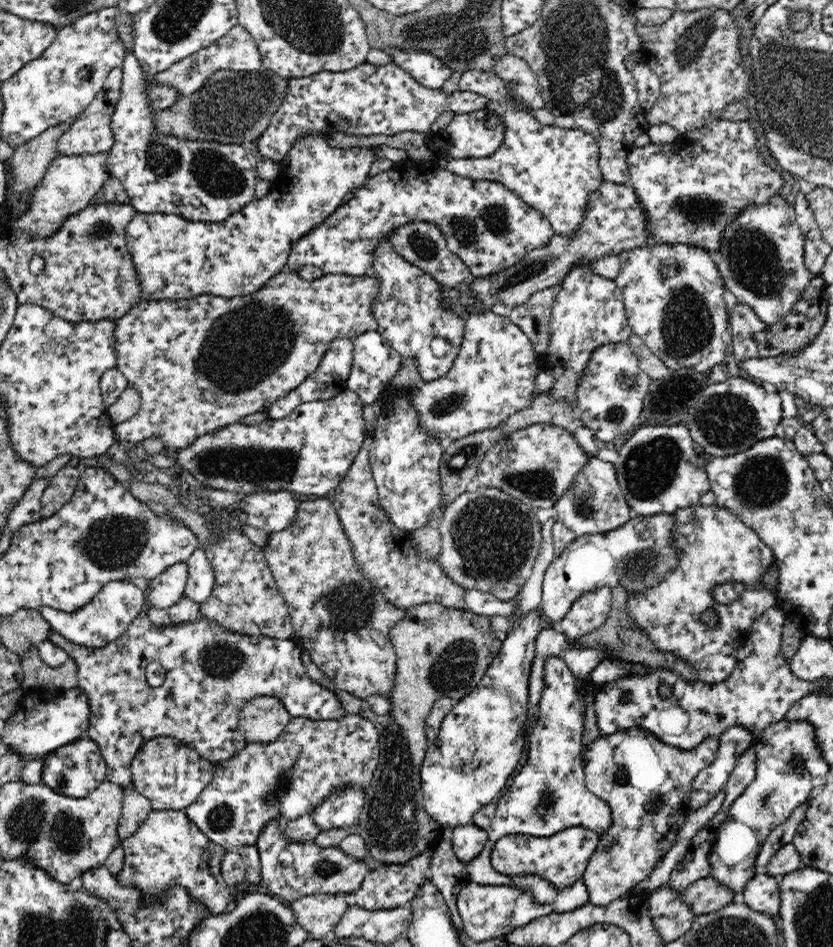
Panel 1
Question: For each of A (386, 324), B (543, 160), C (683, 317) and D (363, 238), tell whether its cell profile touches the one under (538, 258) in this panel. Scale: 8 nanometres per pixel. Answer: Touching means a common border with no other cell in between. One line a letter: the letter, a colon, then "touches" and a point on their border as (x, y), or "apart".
A: touches (447, 308)
B: touches (584, 216)
C: touches (631, 248)
D: touches (517, 261)

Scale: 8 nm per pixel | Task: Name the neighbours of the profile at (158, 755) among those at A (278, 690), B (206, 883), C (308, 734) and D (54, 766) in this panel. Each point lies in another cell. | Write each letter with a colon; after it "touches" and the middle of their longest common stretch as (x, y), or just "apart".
A: touches (173, 737)
B: touches (167, 809)
C: touches (204, 786)
D: apart

